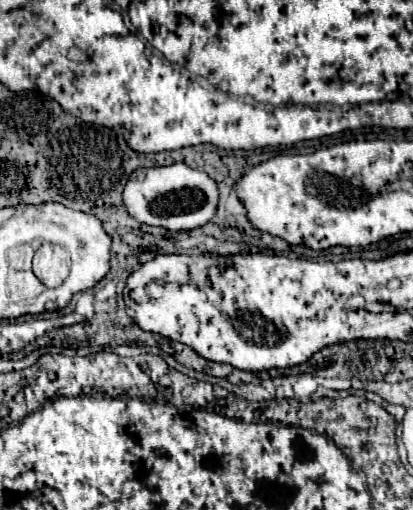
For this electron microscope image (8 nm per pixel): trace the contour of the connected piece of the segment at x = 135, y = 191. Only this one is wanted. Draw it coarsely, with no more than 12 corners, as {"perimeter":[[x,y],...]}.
{"perimeter":[[186,163],[138,169],[132,217],[168,231],[212,221],[216,181]]}

